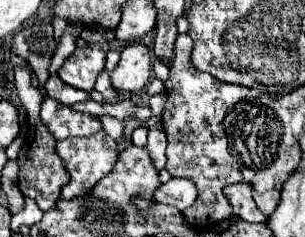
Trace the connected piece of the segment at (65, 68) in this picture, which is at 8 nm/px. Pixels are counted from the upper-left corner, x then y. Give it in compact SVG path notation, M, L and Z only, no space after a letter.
M77 47L57 69L57 77L81 91L91 91L99 71L105 69L105 51L99 47Z

